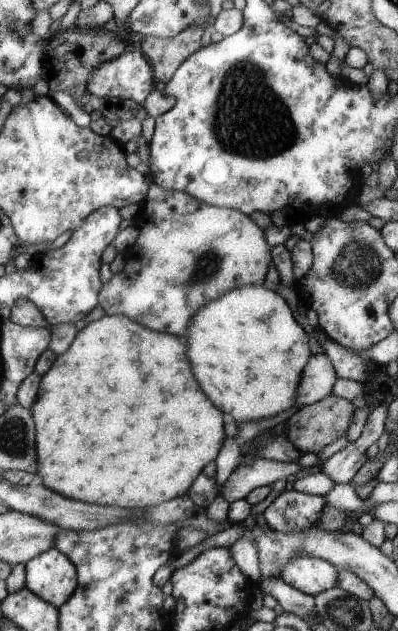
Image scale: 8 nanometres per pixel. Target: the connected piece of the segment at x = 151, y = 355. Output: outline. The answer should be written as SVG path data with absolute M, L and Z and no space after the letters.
M123 314L105 315L87 324L77 334L73 346L69 346L65 354L56 356L51 368L41 377L41 386L39 386L35 406L31 406L30 409L36 426L37 474L41 476L43 485L64 495L65 498L103 504L103 506L121 506L127 510L135 510L135 508L157 506L157 504L187 494L195 478L203 472L205 464L217 458L225 442L223 412L213 406L213 402L203 394L201 386L197 384L191 372L189 360L185 356L185 346L179 344L179 338L171 334L153 332L147 326L141 326L135 319L127 318Z

